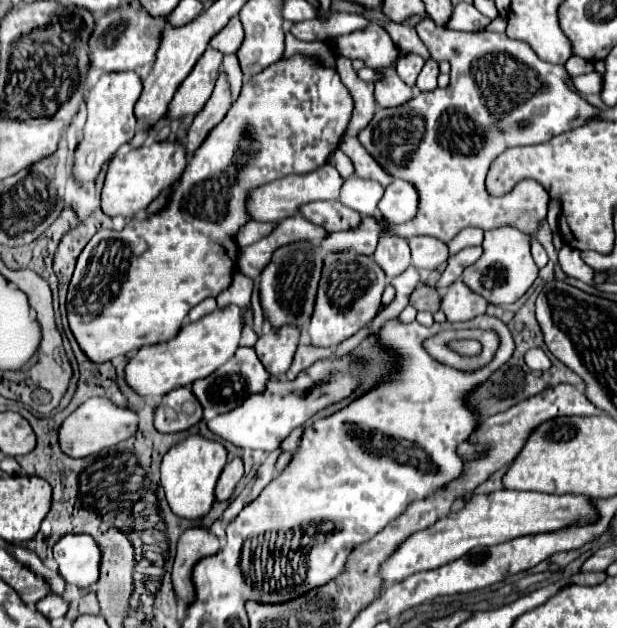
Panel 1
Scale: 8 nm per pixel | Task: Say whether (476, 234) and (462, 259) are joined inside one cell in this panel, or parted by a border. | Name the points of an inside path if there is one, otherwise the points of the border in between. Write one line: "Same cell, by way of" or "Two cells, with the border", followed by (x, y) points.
Two cells, with the border (449, 258), (453, 257), (456, 253), (458, 253), (458, 251), (461, 251), (466, 247), (471, 247), (474, 245), (482, 246)

